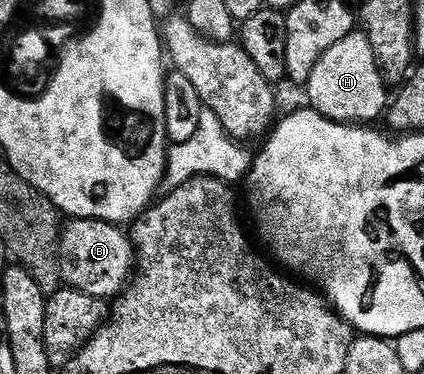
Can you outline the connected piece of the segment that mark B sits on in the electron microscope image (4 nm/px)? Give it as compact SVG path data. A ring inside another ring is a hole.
M74 218L64 223L61 243L57 249L61 265L62 283L70 290L87 292L102 300L113 300L124 291L135 274L133 239L120 225L95 220Z

